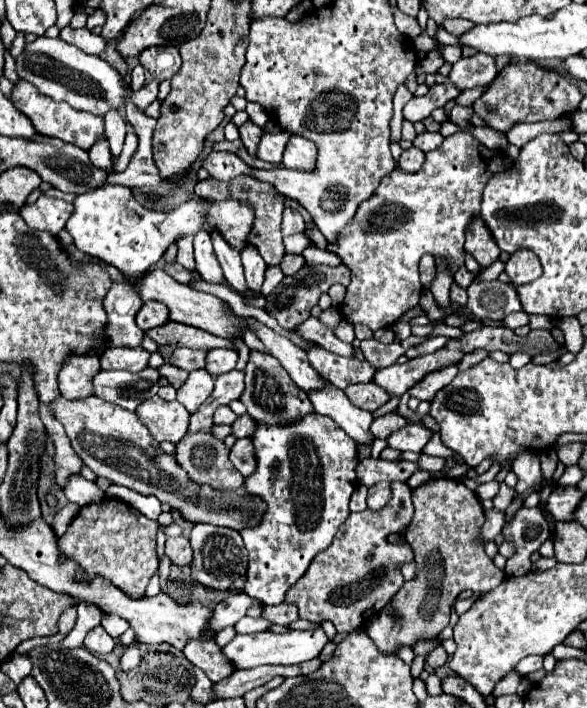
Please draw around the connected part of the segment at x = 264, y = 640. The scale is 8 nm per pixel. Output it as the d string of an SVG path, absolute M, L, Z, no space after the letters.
M323 629L287 631L281 635L263 631L263 633L253 633L253 635L235 635L233 641L221 649L221 653L229 659L229 663L235 669L251 669L251 667L259 667L259 665L295 665L295 663L303 663L303 661L317 657L327 641L329 639Z

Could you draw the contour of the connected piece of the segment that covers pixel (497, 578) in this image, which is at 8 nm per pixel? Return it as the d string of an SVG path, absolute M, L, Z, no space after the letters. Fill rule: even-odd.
M445 477L445 479L431 479L423 485L419 485L417 489L413 489L411 493L413 493L413 503L415 503L415 515L413 515L413 523L409 525L405 537L407 537L407 543L415 551L417 575L415 575L415 579L405 581L403 587L397 591L397 595L391 601L393 603L391 611L383 609L367 625L367 635L375 641L379 651L385 651L385 653L393 653L399 645L411 647L417 639L437 637L449 625L449 611L461 591L471 589L473 593L487 593L487 591L493 591L495 587L499 587L499 583L503 583L503 579L505 579L505 573L501 569L497 569L493 565L493 561L483 551L483 543L479 539L479 529L481 529L481 523L485 517L483 517L481 501L475 495L475 491L467 489L463 483L459 483L455 479ZM391 613L401 615L401 619L393 621Z

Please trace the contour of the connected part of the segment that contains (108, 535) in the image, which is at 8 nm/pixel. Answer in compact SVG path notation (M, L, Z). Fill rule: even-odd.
M105 497L101 503L81 507L67 533L61 535L59 547L63 557L77 561L85 575L103 575L127 595L141 597L145 595L149 577L157 571L159 565L155 553L157 529L159 523L147 519L135 507L127 505L125 501Z

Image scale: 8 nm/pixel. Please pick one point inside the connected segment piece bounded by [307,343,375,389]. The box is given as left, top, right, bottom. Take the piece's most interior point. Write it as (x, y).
(339, 370)

